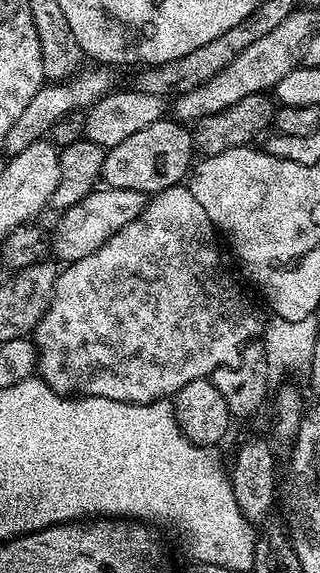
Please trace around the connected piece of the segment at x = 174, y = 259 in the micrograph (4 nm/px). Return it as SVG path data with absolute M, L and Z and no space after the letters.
M182 184L180 186L172 186L166 190L161 190L158 194L152 195L152 197L146 201L141 215L135 220L131 220L131 224L127 224L127 228L115 232L115 236L111 236L111 240L107 240L103 244L103 248L91 252L91 256L83 256L83 260L75 260L74 262L68 263L68 265L58 273L57 279L55 280L55 288L53 289L53 298L49 301L47 312L41 317L37 329L34 330L31 335L32 342L37 347L36 373L57 394L64 394L66 396L84 396L87 398L106 398L107 400L119 400L120 402L156 402L158 400L168 399L170 396L176 394L179 388L183 388L183 384L191 384L191 380L209 378L219 369L220 366L235 365L241 358L241 351L245 349L246 344L254 341L254 339L262 333L263 318L260 318L260 316L257 315L257 310L253 307L252 300L245 295L244 288L233 279L232 272L221 263L221 250L217 247L217 238L219 242L218 231L211 224L207 212L203 212L203 207L200 206L199 200L195 200L195 196L191 196L188 185Z

